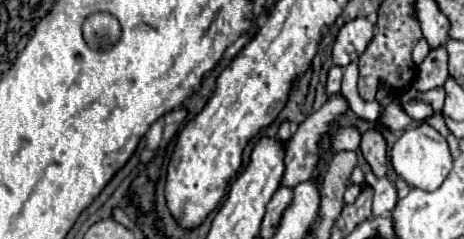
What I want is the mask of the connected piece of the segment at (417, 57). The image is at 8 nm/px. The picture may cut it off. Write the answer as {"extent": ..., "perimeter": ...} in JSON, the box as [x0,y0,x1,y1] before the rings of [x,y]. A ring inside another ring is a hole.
{"extent":[412,38,430,65],"perimeter":[[[424,38],[420,39],[412,51],[412,60],[416,65],[420,64],[428,55],[430,46]]]}

